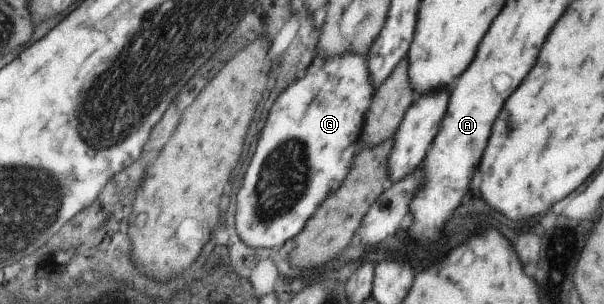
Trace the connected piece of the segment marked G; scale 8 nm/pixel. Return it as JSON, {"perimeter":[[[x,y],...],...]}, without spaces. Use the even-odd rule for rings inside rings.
{"perimeter":[[[362,55],[326,57],[278,95],[268,112],[266,125],[260,131],[258,145],[236,197],[235,225],[239,238],[246,245],[259,252],[270,251],[270,247],[274,247],[275,253],[288,239],[299,235],[304,223],[320,204],[343,184],[354,167],[352,159],[355,159],[356,143],[362,133],[366,111],[374,103],[372,95],[374,87],[370,81],[370,71],[366,57]]]}

